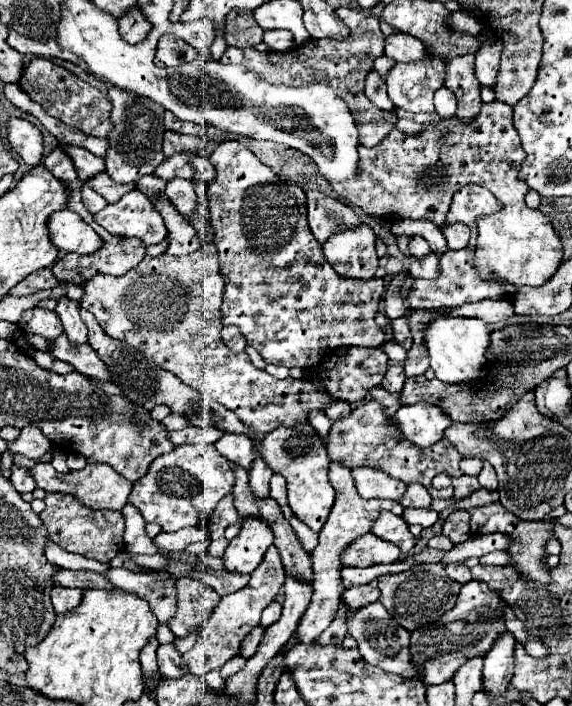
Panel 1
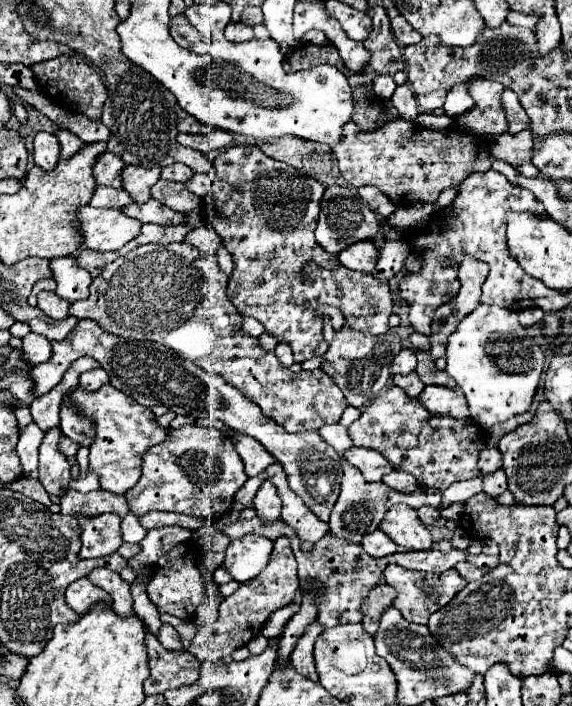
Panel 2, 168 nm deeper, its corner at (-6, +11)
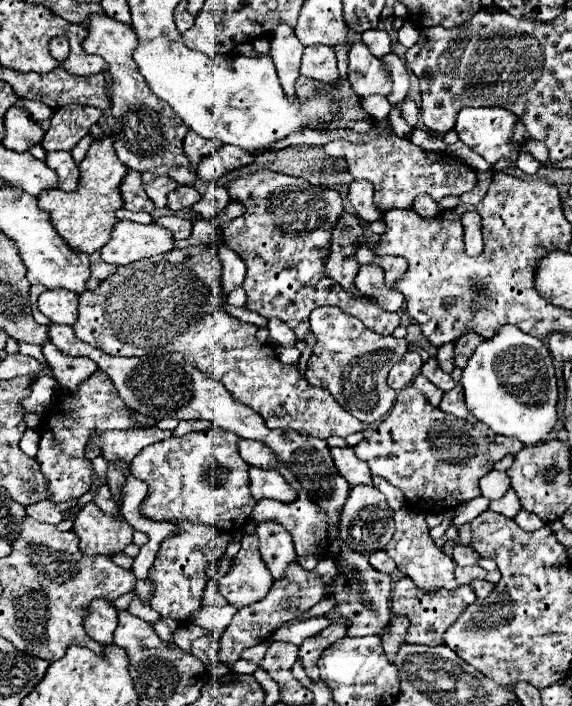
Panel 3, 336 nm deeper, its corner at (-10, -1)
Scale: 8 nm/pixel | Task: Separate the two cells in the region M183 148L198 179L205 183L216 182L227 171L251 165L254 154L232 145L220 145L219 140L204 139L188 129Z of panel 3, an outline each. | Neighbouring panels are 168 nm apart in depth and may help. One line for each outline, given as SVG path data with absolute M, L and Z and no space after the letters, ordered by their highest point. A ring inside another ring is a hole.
M188 129L183 140L183 148L191 160L193 171L196 171L199 159L216 152L219 145L219 140L204 139L202 136L196 135L196 132Z
M219 145L216 152L200 158L196 174L205 183L216 182L227 171L251 165L254 154L232 145Z

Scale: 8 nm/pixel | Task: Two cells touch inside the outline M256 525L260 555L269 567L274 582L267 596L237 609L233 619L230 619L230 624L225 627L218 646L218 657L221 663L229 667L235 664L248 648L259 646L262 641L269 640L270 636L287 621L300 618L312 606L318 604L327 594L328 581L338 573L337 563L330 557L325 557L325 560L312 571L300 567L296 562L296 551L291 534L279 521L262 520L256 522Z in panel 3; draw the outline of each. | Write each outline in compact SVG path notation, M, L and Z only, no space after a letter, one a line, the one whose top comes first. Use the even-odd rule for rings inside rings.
M277 520L256 522L256 537L260 555L269 567L274 580L283 577L287 564L296 561L291 534Z
M325 557L325 560L312 571L300 567L296 561L287 564L283 577L274 580L267 596L237 609L237 613L233 615L233 619L230 619L230 624L225 627L220 639L219 661L231 667L248 648L259 646L262 641L269 640L270 636L287 621L300 618L326 596L327 583L335 577L336 573L338 573L337 563L330 557Z

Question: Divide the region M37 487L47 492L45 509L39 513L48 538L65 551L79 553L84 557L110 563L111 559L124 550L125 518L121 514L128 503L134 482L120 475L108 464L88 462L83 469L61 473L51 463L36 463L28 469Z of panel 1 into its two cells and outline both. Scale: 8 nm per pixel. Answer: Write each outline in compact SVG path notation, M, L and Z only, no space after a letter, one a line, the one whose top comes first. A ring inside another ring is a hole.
M88 462L83 469L61 473L55 470L51 463L36 463L34 467L28 469L37 487L46 492L70 493L81 499L82 504L90 510L113 510L121 511L128 503L134 482L129 481L124 475L120 475L108 464L100 462Z
M47 492L45 509L39 513L48 538L65 551L79 553L84 557L96 559L101 563L110 563L111 559L124 550L125 518L121 511L90 510L81 499L70 493Z

